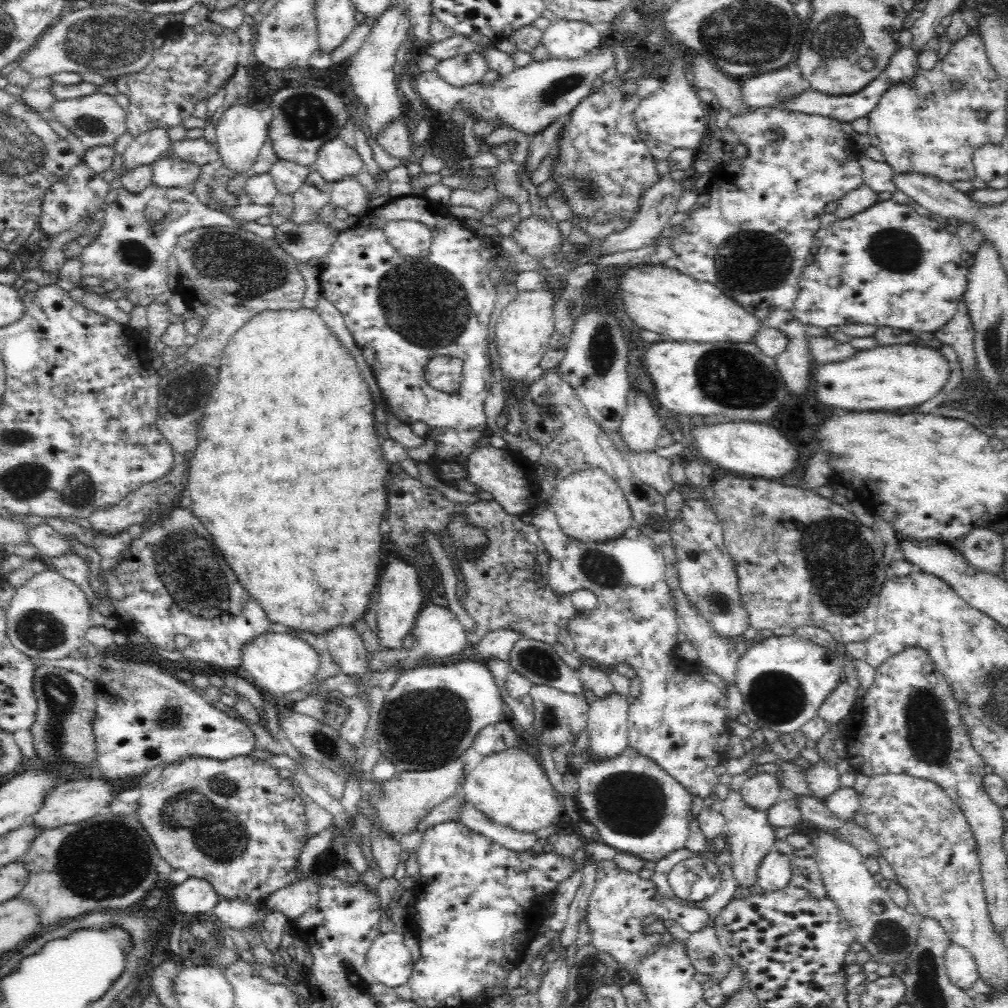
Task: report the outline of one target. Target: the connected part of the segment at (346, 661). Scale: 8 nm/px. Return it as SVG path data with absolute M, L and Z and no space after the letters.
M336 626L325 637L327 648L346 676L360 678L368 672L367 651L362 642L360 629L353 626Z

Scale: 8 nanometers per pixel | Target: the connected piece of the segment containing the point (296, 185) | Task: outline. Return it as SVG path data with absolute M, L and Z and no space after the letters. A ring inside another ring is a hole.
M278 160L270 167L268 173L272 175L277 192L292 195L304 184L311 170L311 167L300 166L289 160Z

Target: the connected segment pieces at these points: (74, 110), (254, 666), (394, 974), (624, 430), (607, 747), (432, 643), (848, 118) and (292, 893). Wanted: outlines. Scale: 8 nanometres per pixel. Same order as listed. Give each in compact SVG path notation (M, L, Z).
M96 91L92 94L80 98L71 98L59 100L50 106L52 117L62 123L71 134L80 138L88 148L94 146L114 145L120 136L124 135L126 130L127 109L122 109L116 99L108 93Z
M272 630L255 636L241 648L239 670L247 676L256 688L272 692L276 696L286 696L308 688L319 669L320 655L302 639L291 633L276 633Z
M401 932L379 934L369 946L365 963L372 976L384 986L396 988L408 982L413 971L412 954Z
M634 387L628 391L626 404L625 415L618 430L621 442L636 453L654 451L658 435L663 429L656 415L656 405L650 401L646 392Z
M616 692L589 704L587 734L591 760L616 758L629 747L628 712L627 698Z
M433 604L420 610L411 630L414 646L440 660L463 650L466 635L464 627L448 607Z
M878 77L852 95L828 96L809 88L806 92L794 96L792 100L780 104L778 108L835 118L840 122L852 122L866 117L879 103L882 94L889 89L888 86L890 82L886 78Z
M311 877L282 887L263 900L268 909L284 913L289 920L299 917L318 901L319 886Z

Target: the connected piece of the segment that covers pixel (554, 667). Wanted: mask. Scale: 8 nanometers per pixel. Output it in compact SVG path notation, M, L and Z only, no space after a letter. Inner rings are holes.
M521 637L510 650L509 667L534 686L552 686L565 694L584 697L579 674L556 652L550 643Z

